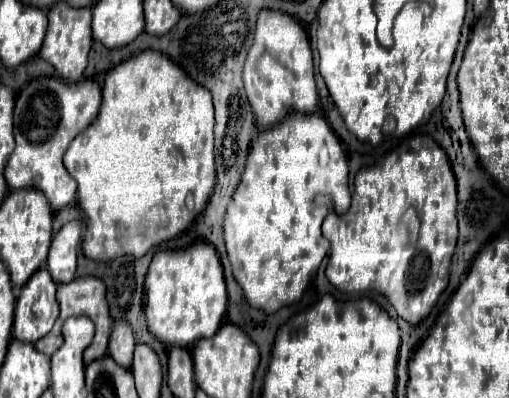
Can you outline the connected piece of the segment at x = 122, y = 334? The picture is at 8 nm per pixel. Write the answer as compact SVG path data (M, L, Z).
M115 322L113 332L111 332L111 340L109 340L109 350L107 354L123 368L131 370L131 356L135 350L135 340L133 340L133 332L131 326L127 322Z

